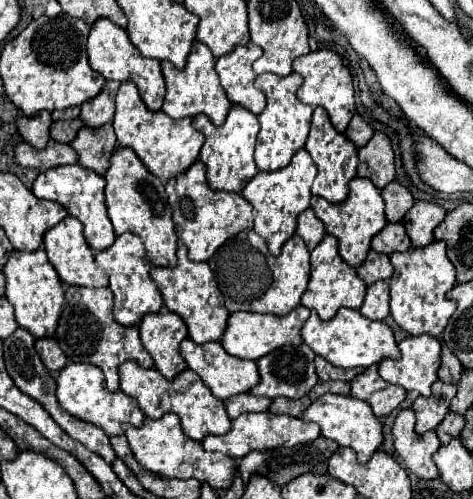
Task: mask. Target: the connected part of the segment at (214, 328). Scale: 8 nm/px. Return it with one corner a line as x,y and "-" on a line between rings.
179,244
179,248
177,248
177,266
173,266
173,268
153,266
151,276
153,276
153,282
157,284
157,288
163,296
165,308
183,318
183,322
187,324
187,330
189,330
189,338
193,342
205,344
205,342
221,340
229,312
223,304
223,296
217,288
215,276
213,276
207,262
189,260
187,258
187,248
183,244

